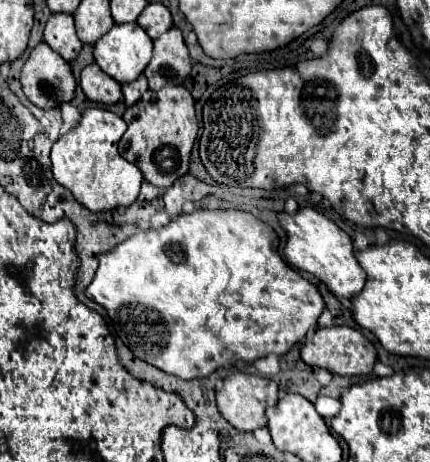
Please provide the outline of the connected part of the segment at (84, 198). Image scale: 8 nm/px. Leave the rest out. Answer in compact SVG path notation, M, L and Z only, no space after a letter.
M86 109L82 121L62 135L50 153L54 179L72 191L78 203L94 213L112 211L116 207L128 207L140 193L142 173L134 163L128 163L118 153L118 141L126 131L122 117L106 109Z

